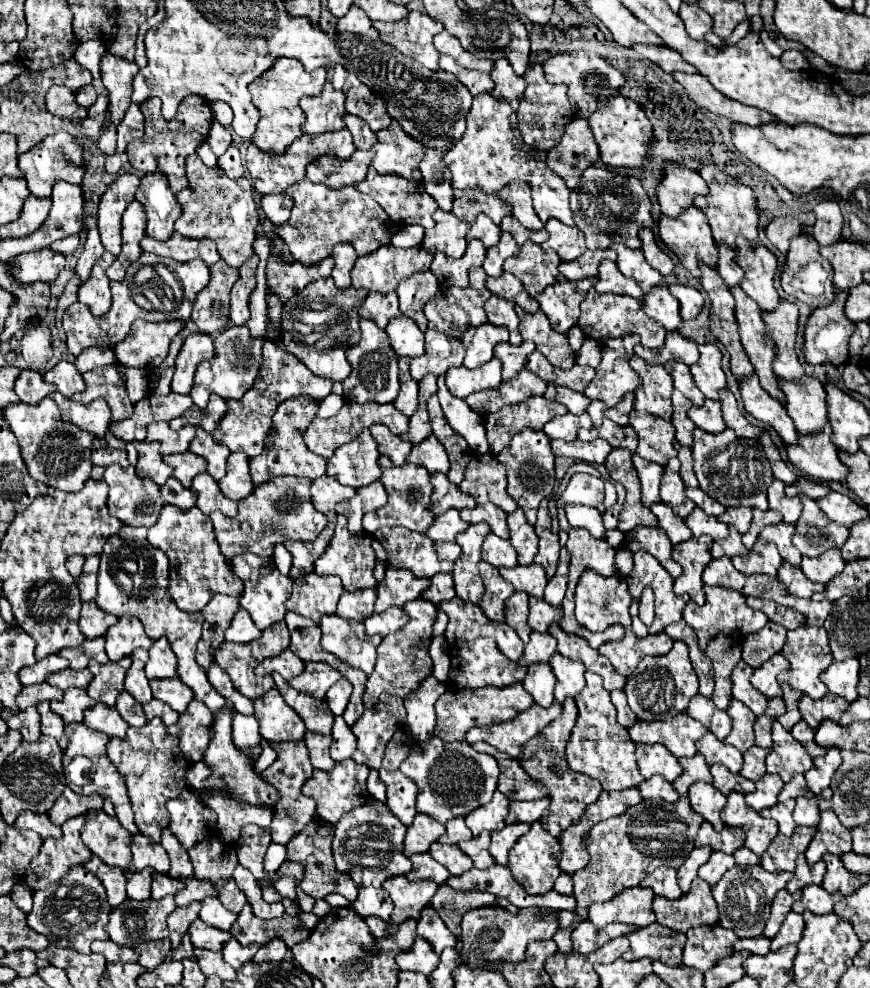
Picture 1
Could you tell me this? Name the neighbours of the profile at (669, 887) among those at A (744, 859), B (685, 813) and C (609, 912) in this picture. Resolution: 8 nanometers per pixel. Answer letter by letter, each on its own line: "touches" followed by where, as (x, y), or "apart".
A: apart
B: touches (655, 869)
C: touches (648, 887)

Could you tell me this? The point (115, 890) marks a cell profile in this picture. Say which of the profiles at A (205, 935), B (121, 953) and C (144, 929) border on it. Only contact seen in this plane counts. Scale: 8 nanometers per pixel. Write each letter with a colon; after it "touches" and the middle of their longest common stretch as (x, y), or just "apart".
A: apart
B: apart
C: touches (119, 904)

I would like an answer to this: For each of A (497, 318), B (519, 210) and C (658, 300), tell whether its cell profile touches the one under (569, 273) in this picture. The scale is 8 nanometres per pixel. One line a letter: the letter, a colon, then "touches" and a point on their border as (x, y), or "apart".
A: apart
B: apart
C: apart

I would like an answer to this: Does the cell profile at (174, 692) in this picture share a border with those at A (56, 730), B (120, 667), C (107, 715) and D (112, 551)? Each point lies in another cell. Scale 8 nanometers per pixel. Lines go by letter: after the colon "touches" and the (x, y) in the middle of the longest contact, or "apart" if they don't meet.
A: apart
B: apart
C: apart
D: touches (186, 685)

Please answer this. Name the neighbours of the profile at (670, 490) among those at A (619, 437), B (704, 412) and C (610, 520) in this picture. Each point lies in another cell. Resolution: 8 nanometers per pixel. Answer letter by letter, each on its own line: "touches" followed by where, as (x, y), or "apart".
A: apart
B: apart
C: apart

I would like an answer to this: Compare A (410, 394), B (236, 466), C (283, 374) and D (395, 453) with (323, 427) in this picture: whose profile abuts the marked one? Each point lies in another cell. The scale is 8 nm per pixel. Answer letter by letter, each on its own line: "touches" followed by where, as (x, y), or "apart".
A: touches (399, 410)
B: apart
C: apart
D: touches (385, 426)

